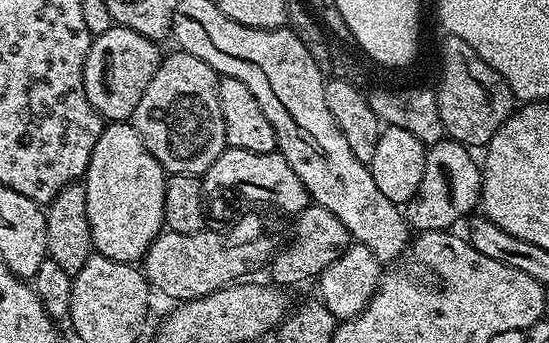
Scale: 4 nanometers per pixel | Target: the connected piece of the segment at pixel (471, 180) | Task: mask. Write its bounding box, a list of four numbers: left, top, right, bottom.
[404,138,482,233]

